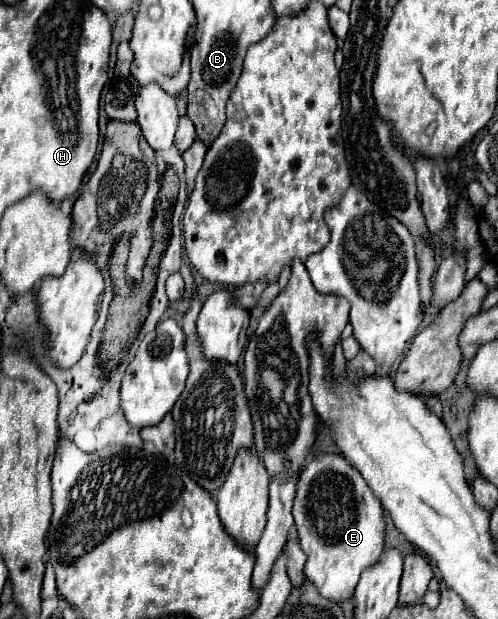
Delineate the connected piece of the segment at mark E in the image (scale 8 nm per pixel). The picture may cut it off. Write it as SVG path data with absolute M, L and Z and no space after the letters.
M339 453L313 457L301 471L293 517L299 545L307 555L307 579L325 599L335 603L351 599L361 573L373 567L385 549L385 513L361 473Z

